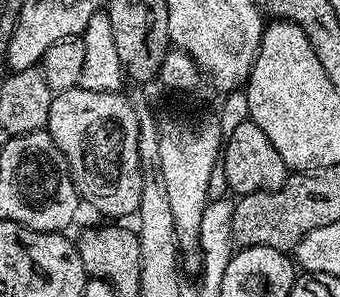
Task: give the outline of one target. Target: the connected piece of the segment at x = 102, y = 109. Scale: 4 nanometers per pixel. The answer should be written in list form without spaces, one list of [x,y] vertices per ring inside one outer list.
[[[74,90],[59,91],[53,97],[50,104],[50,116],[48,117],[48,125],[46,127],[48,134],[54,140],[54,144],[58,144],[58,148],[64,153],[64,159],[68,162],[68,170],[72,174],[72,179],[76,185],[77,192],[80,193],[81,199],[85,203],[88,202],[100,214],[109,214],[109,219],[124,220],[127,214],[135,215],[140,209],[140,201],[142,200],[142,184],[144,183],[144,171],[140,169],[140,157],[138,156],[138,110],[137,107],[132,107],[126,99],[123,98],[123,93],[117,92],[90,92],[89,90]]]

